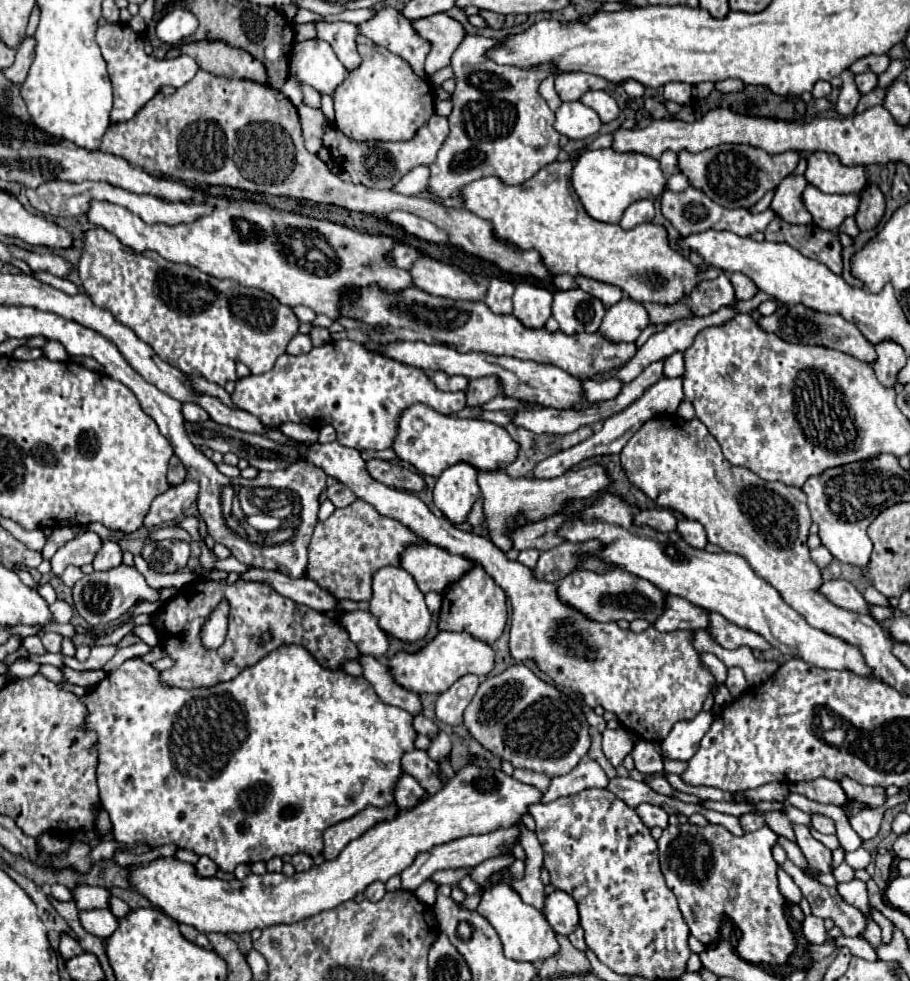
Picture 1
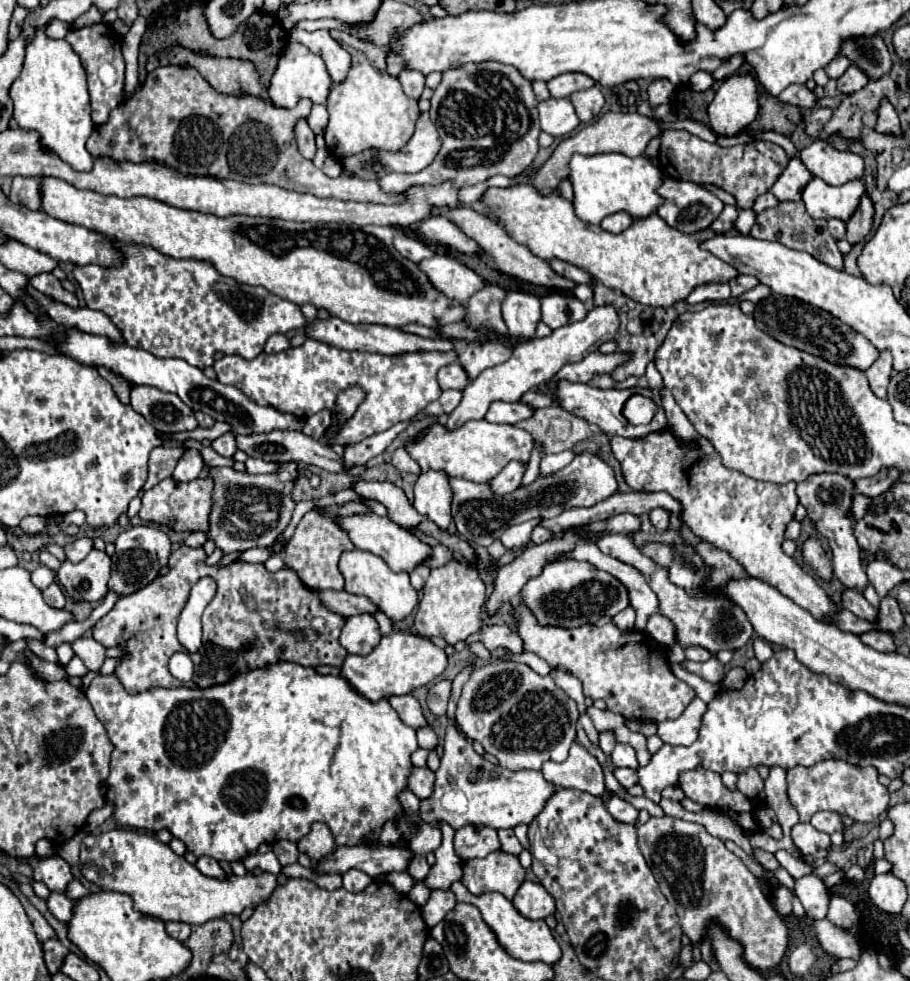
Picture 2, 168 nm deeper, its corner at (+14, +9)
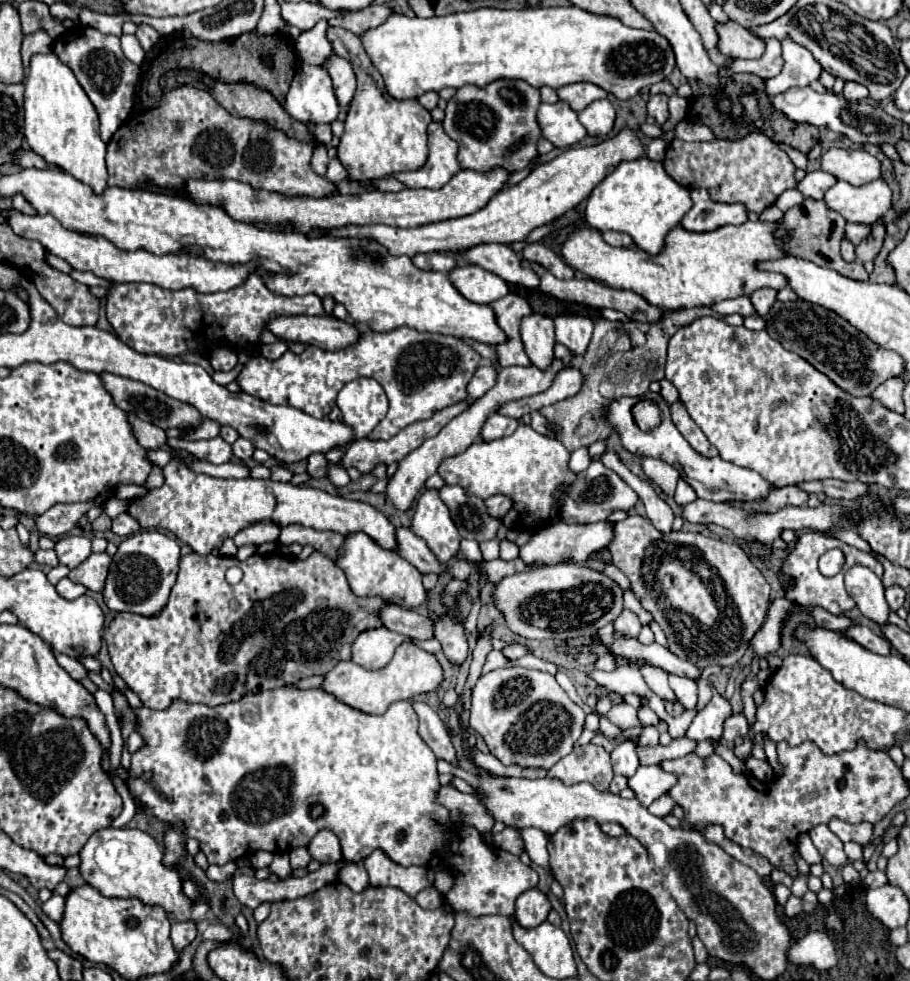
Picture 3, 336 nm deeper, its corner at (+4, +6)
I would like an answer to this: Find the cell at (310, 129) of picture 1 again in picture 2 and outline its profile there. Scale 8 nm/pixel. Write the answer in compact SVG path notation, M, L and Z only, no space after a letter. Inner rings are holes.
M299 120L297 122L297 128L295 128L295 138L297 138L297 146L299 146L299 152L303 158L307 160L313 160L315 156L315 134L313 130L309 128L307 120Z

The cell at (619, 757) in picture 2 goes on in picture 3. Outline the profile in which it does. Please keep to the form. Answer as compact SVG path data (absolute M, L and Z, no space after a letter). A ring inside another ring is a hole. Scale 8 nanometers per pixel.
M627 741L627 743L621 743L617 745L613 751L611 751L611 763L613 763L613 771L619 773L619 775L625 775L625 777L631 777L637 767L639 767L639 757L637 757L637 751L635 751L635 743Z

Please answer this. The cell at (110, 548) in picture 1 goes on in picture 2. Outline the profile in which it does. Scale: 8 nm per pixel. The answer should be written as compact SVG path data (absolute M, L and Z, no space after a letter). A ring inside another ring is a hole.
M81 536L81 538L73 540L71 544L65 544L63 550L65 550L67 560L71 560L71 562L81 562L81 560L93 550L93 540L87 538L87 536Z

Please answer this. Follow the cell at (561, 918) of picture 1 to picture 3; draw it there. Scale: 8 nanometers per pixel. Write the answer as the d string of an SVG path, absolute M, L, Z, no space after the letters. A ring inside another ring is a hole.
M529 889L515 901L515 919L523 927L537 927L547 919L551 909L553 907L547 893L539 889Z

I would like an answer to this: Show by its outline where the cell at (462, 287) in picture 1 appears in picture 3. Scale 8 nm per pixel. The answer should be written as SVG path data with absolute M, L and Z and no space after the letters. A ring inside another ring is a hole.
M479 265L455 267L447 273L453 287L473 303L491 303L509 293L509 285L495 273L481 269Z

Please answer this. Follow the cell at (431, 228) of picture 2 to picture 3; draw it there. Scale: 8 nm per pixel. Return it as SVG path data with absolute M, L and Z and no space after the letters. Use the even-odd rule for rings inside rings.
M481 243L481 245L475 245L475 247L469 247L469 249L461 251L461 255L469 263L479 265L479 267L499 275L507 283L523 285L523 287L529 287L529 289L539 285L539 277L535 275L535 271L531 271L527 267L521 267L519 255L509 245Z

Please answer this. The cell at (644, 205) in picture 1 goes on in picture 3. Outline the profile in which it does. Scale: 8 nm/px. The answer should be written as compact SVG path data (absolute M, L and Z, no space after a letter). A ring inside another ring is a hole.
M607 231L607 233L603 233L603 239L615 247L631 247L633 245L633 239L627 233L619 233L619 231Z

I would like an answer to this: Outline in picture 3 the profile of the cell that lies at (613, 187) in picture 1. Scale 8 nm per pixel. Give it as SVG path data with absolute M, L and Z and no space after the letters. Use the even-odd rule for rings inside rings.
M641 157L639 161L621 161L589 195L587 199L587 209L585 209L585 219L591 227L599 229L601 233L605 231L623 231L633 237L635 245L641 247L643 251L655 255L661 251L665 235L669 229L679 225L681 217L691 209L691 197L689 189L683 189L679 183L675 183L665 171L663 163L651 161L649 157Z

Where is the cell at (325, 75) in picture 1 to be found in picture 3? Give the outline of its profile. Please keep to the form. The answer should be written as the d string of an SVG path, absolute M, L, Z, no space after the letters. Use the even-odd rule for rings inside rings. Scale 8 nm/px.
M303 63L301 69L297 71L297 75L291 81L287 101L285 101L283 107L293 119L297 119L301 123L309 123L309 121L331 123L331 121L335 121L337 115L339 115L339 101L335 99L335 91L331 87L331 77L329 77L327 69L321 67L321 65Z

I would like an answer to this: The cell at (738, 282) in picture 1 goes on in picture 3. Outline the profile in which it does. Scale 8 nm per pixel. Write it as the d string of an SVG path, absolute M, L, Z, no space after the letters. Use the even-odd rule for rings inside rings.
M763 287L763 289L753 291L753 293L749 295L749 299L751 299L753 307L757 309L757 313L759 313L761 317L765 317L767 311L769 311L769 307L775 303L775 295L777 295L775 289L771 289L771 287Z

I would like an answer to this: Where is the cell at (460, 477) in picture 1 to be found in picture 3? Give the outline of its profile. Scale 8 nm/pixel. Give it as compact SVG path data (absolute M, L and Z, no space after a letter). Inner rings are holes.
M427 489L419 497L411 529L415 535L427 541L431 551L441 561L457 555L461 535L451 519L451 513L447 511L447 505L439 499L437 489Z

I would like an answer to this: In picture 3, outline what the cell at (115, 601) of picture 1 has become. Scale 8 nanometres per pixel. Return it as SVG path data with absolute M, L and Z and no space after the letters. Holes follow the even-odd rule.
M93 553L87 561L77 565L75 569L71 569L69 579L73 583L85 585L87 589L91 589L95 593L101 593L105 587L109 565L111 565L111 557L107 553Z

